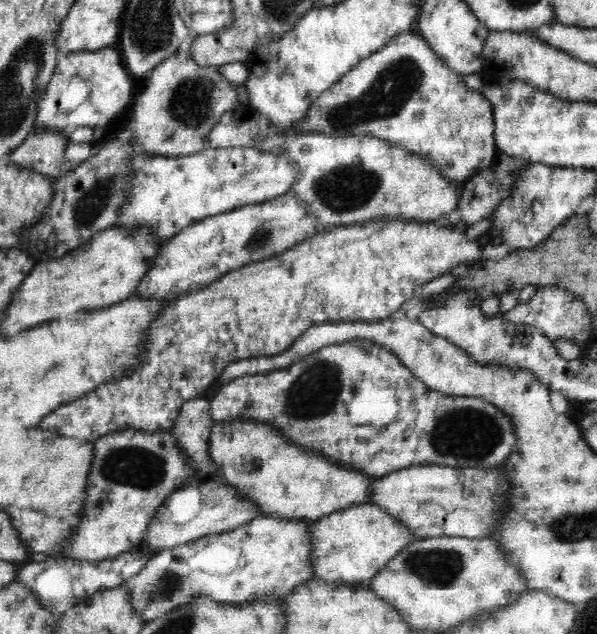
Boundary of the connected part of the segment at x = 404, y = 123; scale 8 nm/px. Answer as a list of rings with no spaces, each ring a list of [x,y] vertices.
[[[404,32],[393,38],[384,48],[361,60],[350,72],[347,72],[339,82],[328,91],[322,92],[319,98],[312,100],[304,118],[298,120],[295,128],[281,130],[264,114],[254,107],[242,113],[242,108],[235,108],[222,115],[208,134],[208,147],[257,147],[260,141],[269,136],[284,136],[288,134],[320,133],[324,136],[346,137],[368,134],[387,139],[392,144],[404,146],[420,155],[428,155],[452,182],[465,184],[478,174],[480,170],[488,168],[494,160],[497,146],[495,143],[495,110],[492,103],[479,90],[469,89],[464,85],[462,75],[454,72],[434,52],[434,49],[422,38],[421,34]]]

